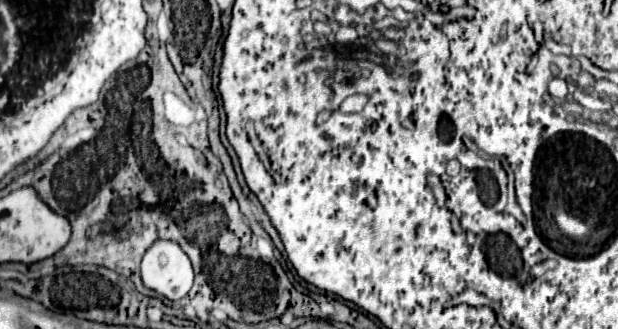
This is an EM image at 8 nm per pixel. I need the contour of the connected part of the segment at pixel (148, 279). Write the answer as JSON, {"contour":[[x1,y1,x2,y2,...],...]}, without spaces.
{"contour":[[158,240,144,254,142,284,168,300,184,298,192,288,194,272,188,256,176,242]]}

